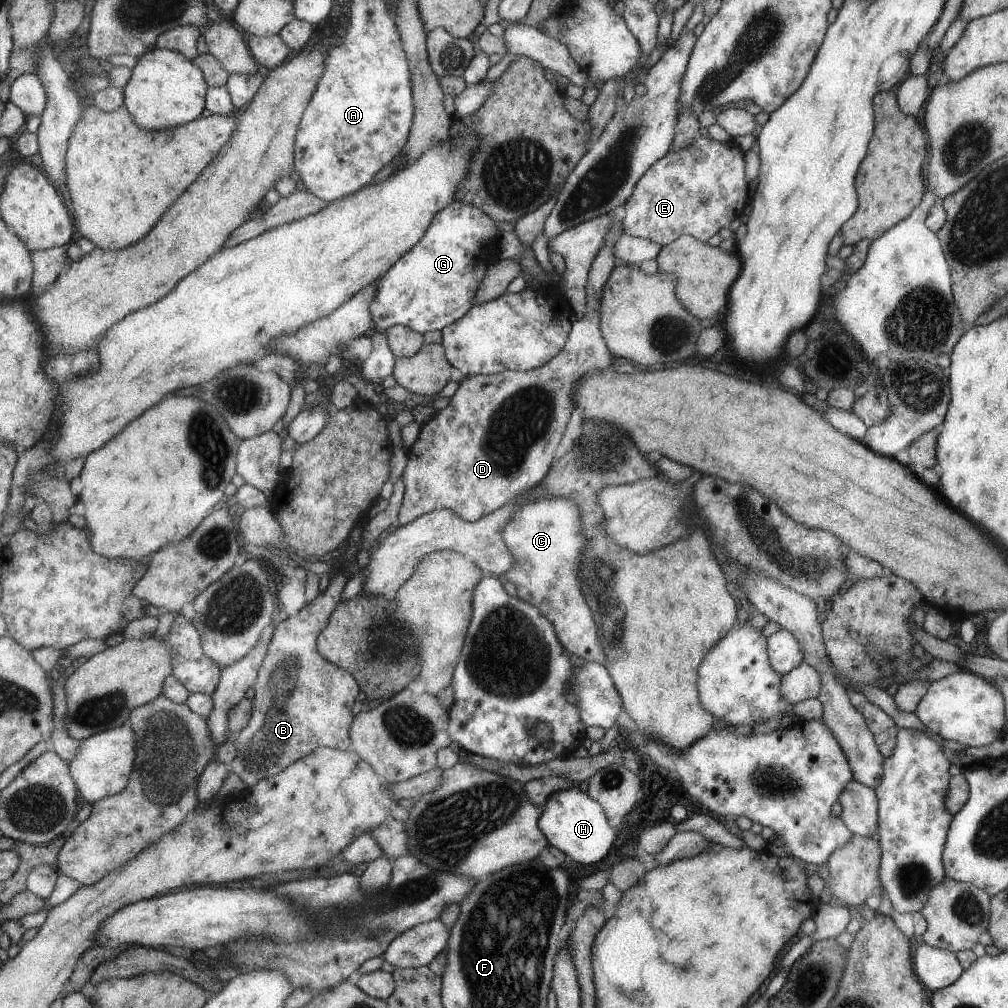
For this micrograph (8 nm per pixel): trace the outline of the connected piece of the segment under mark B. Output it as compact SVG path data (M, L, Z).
M341 564L329 576L325 590L318 591L309 604L306 604L293 616L279 622L272 632L270 643L267 645L265 656L257 671L254 684L254 696L251 698L251 712L247 724L232 738L236 755L228 764L230 771L242 780L245 787L252 787L261 779L274 775L287 768L298 758L304 757L317 747L329 747L344 750L349 748L348 728L351 722L351 706L357 696L357 684L352 674L335 666L315 648L315 636L319 636L321 629L328 621L333 607L340 600L340 594L345 584L343 573L345 564Z

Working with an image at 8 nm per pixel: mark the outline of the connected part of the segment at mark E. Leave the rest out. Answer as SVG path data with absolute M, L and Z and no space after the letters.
M698 136L692 144L674 153L665 153L655 165L644 174L627 203L622 207L623 232L661 246L669 244L684 235L701 242L727 226L731 220L743 212L747 204L747 182L743 174L743 152L732 141L716 142L708 137Z

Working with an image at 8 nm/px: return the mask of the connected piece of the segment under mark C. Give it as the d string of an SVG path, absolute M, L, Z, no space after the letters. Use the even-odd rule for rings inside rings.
M543 497L520 507L502 531L502 539L514 556L513 566L505 577L515 586L517 598L536 606L552 623L557 638L564 642L566 650L585 663L602 664L606 658L605 650L576 575L578 562L588 543L582 534L580 520L578 506L567 497Z

